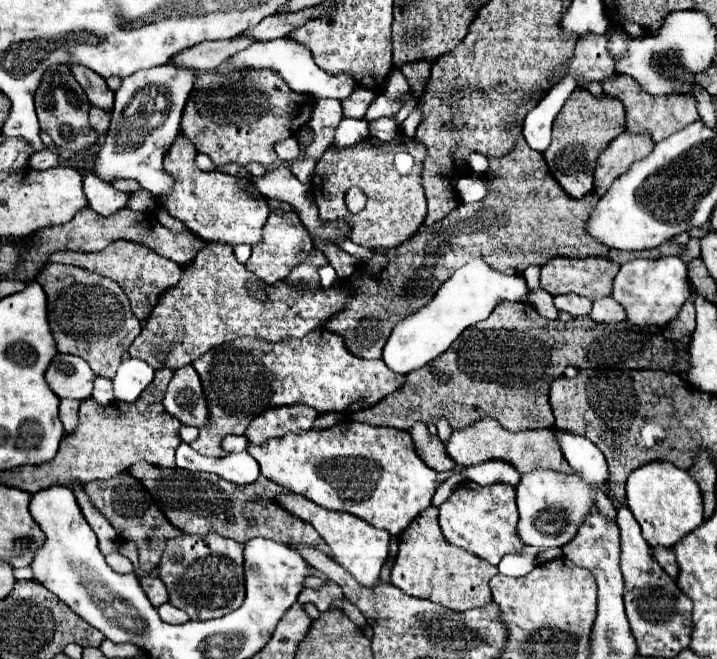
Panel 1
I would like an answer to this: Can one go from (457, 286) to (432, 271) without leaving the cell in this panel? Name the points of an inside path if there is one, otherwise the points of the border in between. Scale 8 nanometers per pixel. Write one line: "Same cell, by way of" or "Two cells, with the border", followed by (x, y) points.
Two cells, with the border (429, 302), (435, 297), (437, 290), (449, 278), (452, 278), (453, 274), (461, 266), (470, 262)

